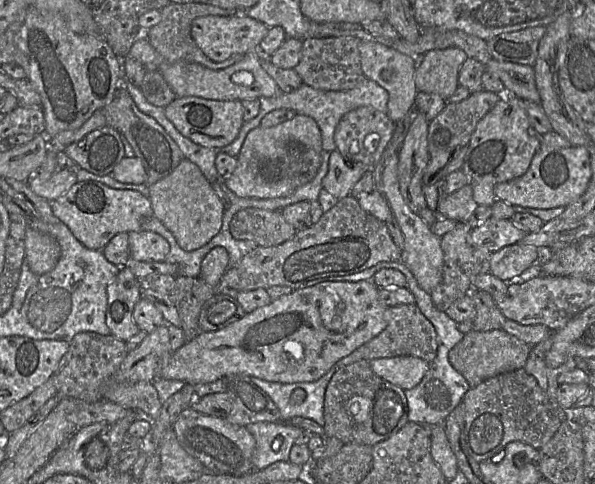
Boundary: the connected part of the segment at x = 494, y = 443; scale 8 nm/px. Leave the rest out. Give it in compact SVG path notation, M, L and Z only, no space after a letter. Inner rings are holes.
M524 368L505 372L470 388L463 396L463 448L478 463L496 457L510 442L520 441L537 449L556 433L564 417L551 405L536 379Z

